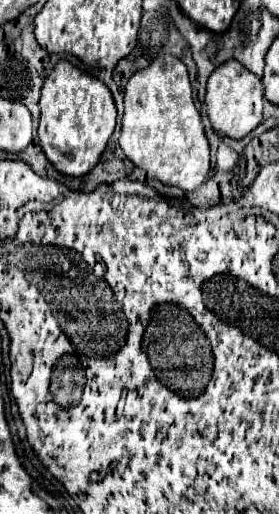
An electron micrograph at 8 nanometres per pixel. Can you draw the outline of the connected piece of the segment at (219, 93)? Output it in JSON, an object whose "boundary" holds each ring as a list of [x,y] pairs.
{"boundary":[[[223,63],[211,73],[205,93],[205,105],[213,131],[231,139],[243,139],[263,119],[263,83],[251,71],[243,71],[239,63]]]}

